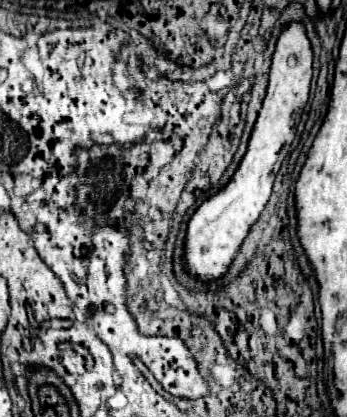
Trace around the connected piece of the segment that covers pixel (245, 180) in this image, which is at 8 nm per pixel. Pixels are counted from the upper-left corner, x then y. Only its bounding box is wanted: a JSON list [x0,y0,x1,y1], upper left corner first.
[184,22,312,282]

